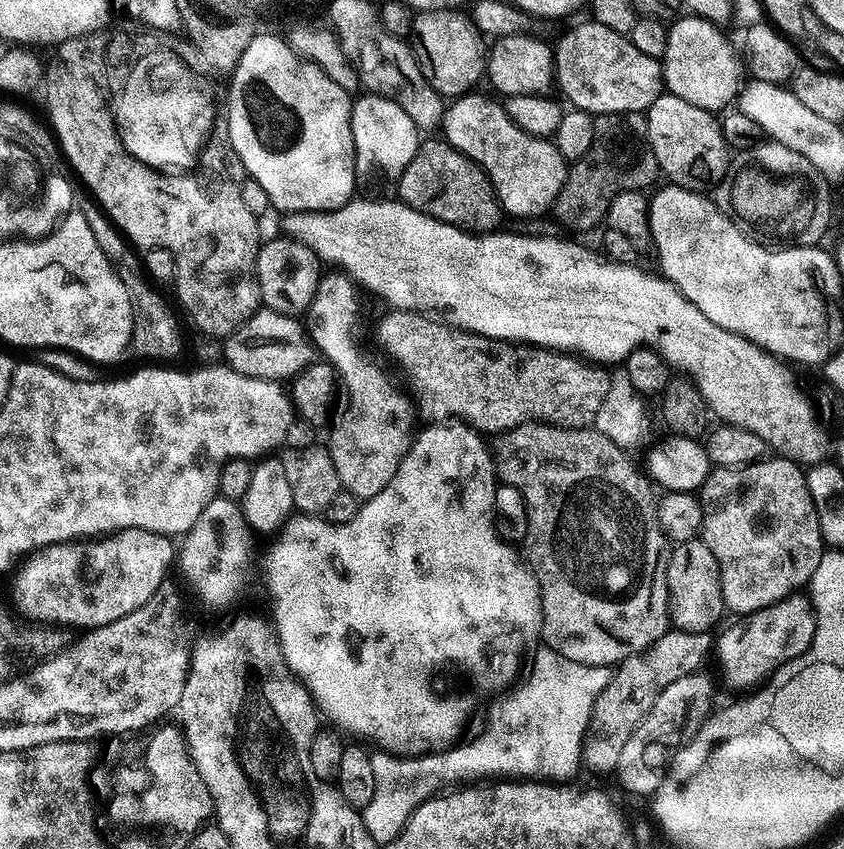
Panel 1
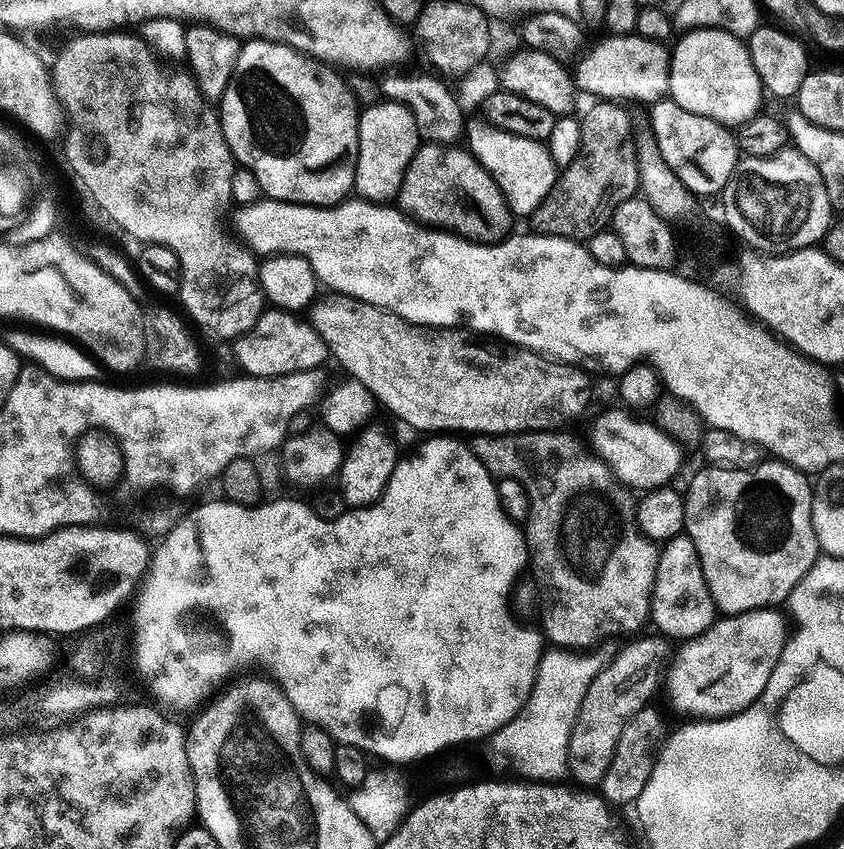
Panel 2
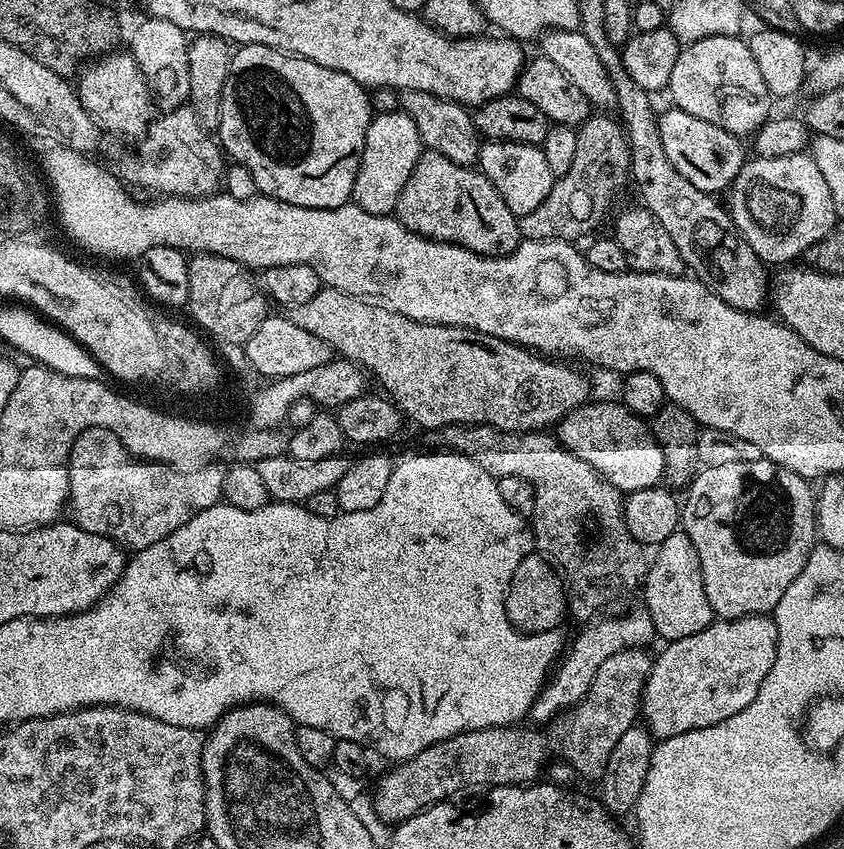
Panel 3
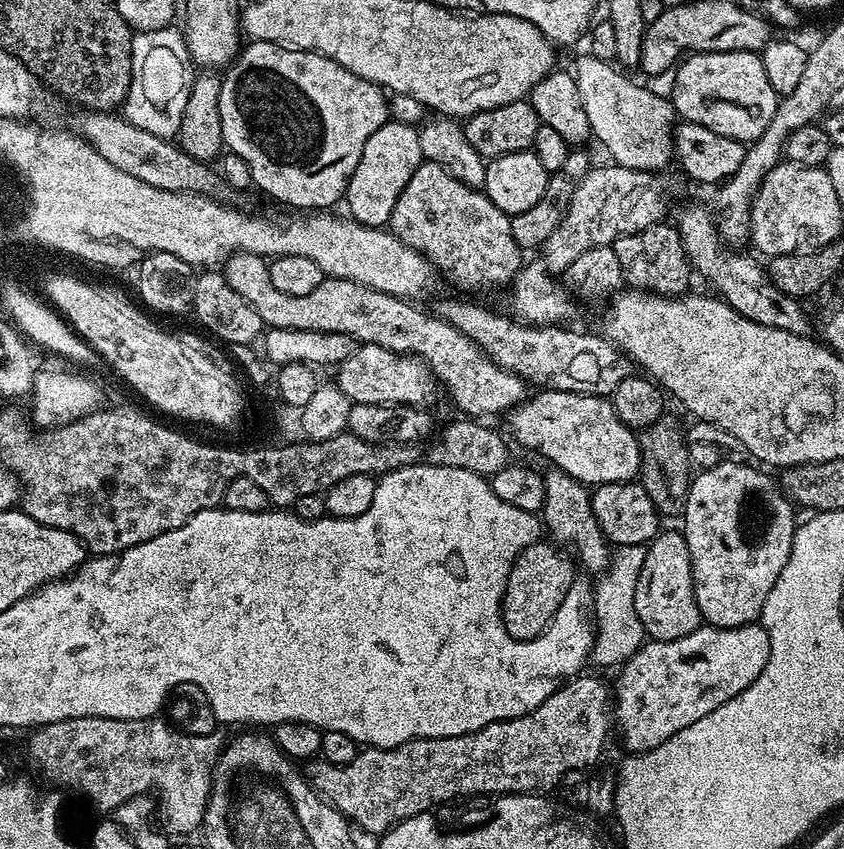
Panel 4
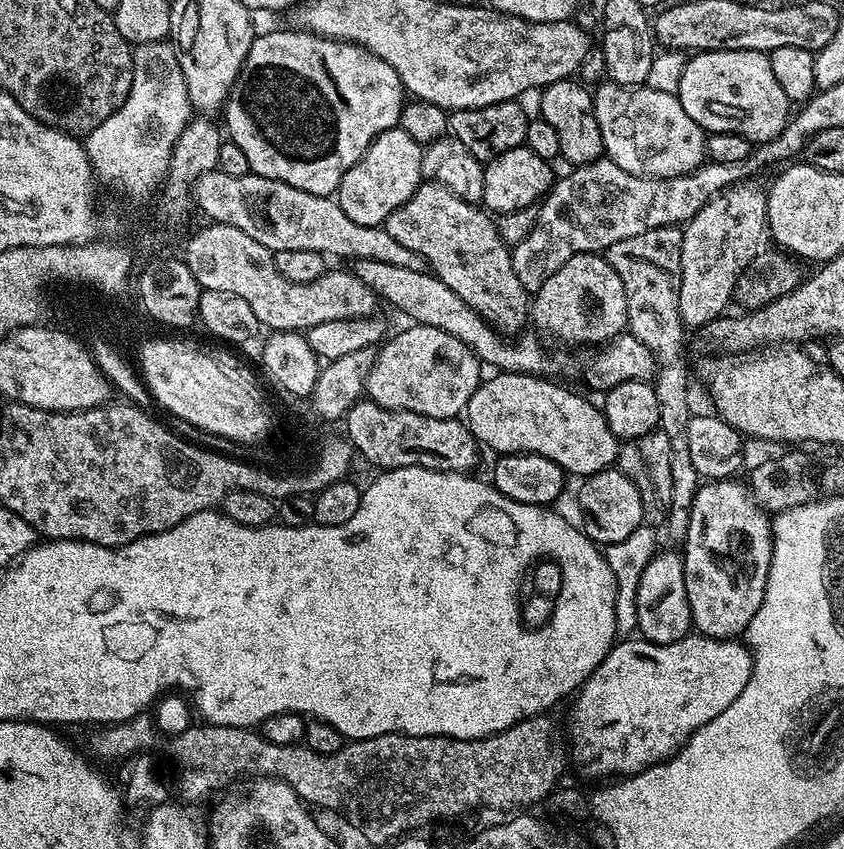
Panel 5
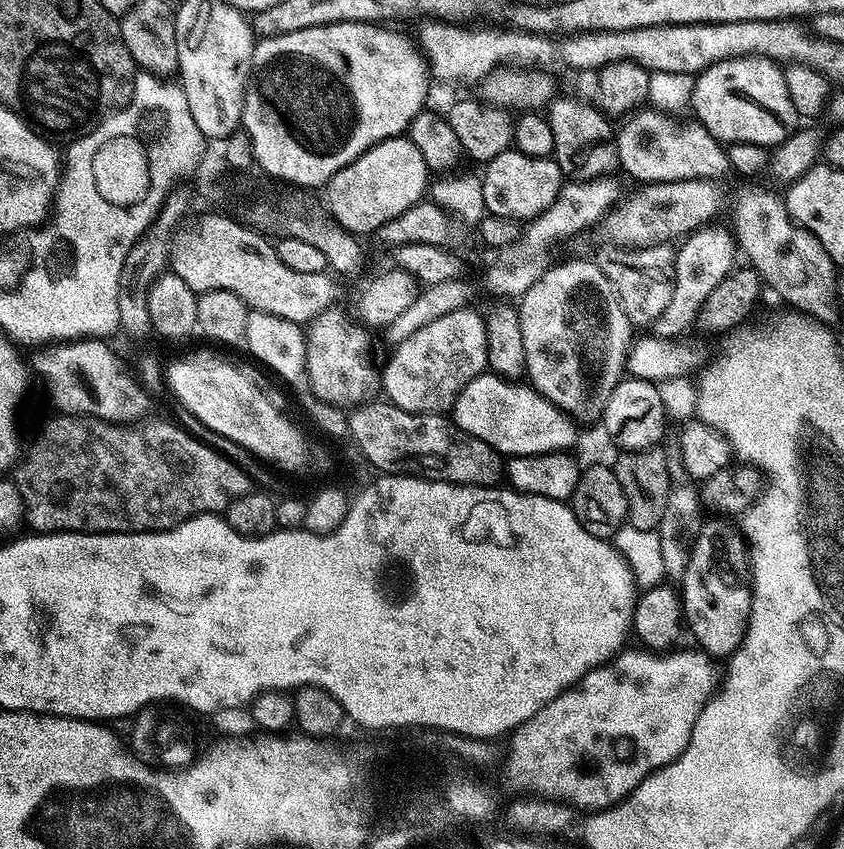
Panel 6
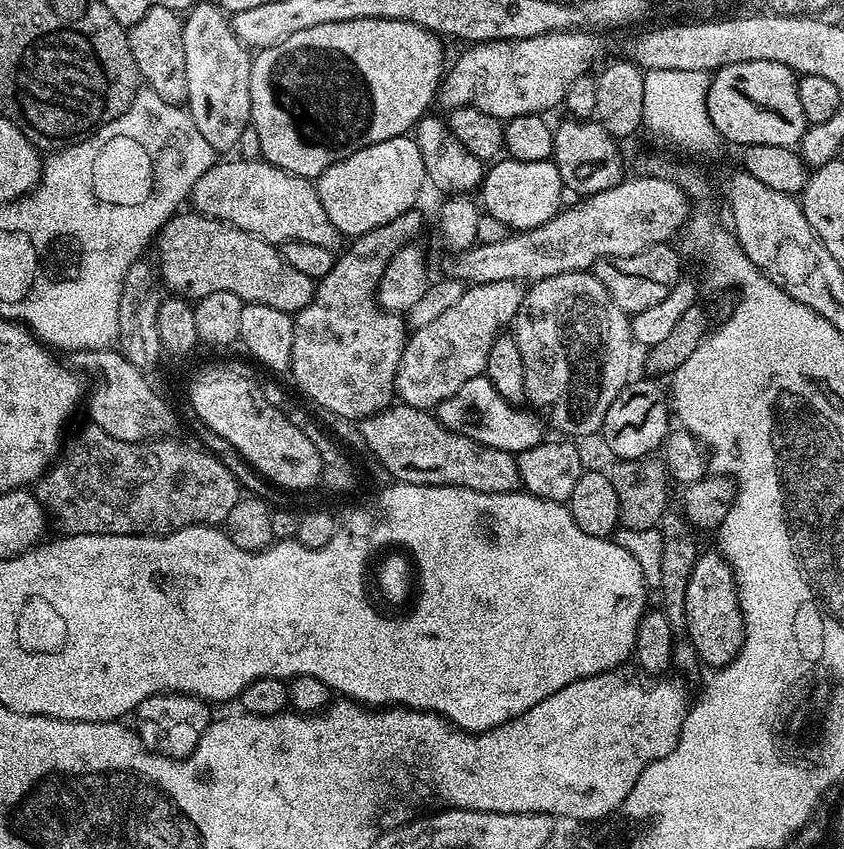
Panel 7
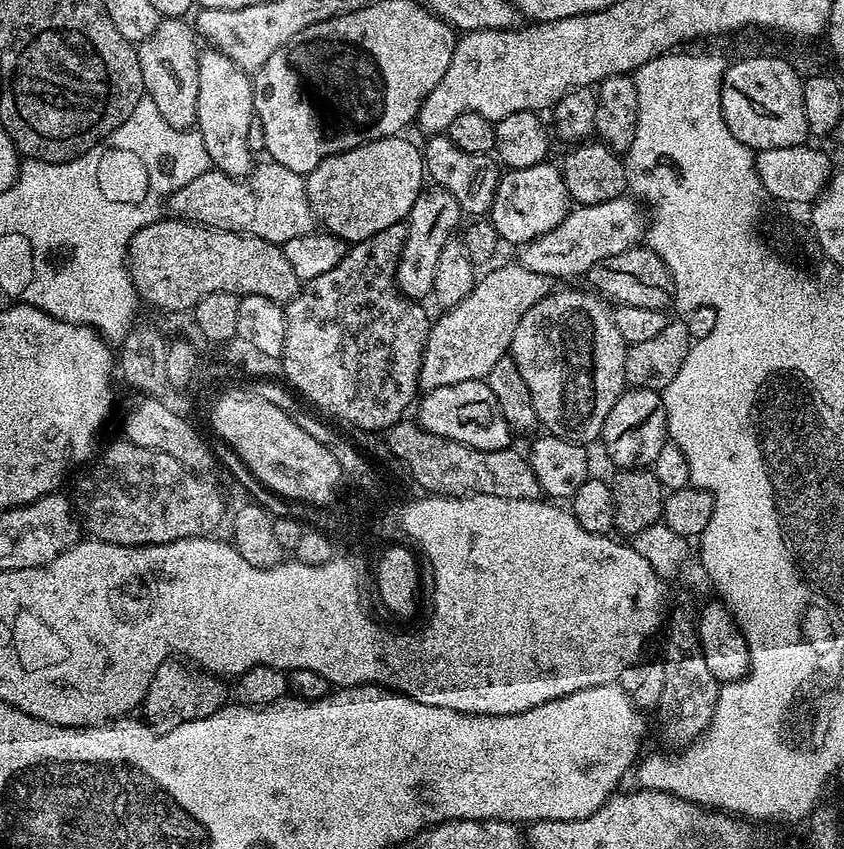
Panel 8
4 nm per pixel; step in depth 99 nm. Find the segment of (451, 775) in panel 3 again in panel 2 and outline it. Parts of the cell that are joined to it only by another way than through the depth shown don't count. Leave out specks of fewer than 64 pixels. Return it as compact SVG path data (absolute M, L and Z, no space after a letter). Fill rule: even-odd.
M659 634L651 635L629 639L625 643L629 644L613 660L611 657L605 663L594 682L590 682L590 690L586 690L586 698L580 707L568 747L568 771L571 779L577 780L573 780L577 785L596 786L601 783L611 759L614 758L615 747L618 746L623 728L650 704L656 687L659 684L661 687L665 679L664 663L667 662L673 645ZM640 638L641 640L636 640Z

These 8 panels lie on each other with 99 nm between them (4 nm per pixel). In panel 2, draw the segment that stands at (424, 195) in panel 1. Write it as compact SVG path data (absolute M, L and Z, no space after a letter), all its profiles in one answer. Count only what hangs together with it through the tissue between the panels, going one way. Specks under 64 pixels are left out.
M421 143L414 158L410 158L410 166L406 166L406 174L402 178L398 197L398 207L404 215L412 217L421 225L438 228L441 232L450 232L463 240L473 240L476 244L497 244L513 231L514 217L502 190L498 190L498 182L494 182L492 175L464 146Z

